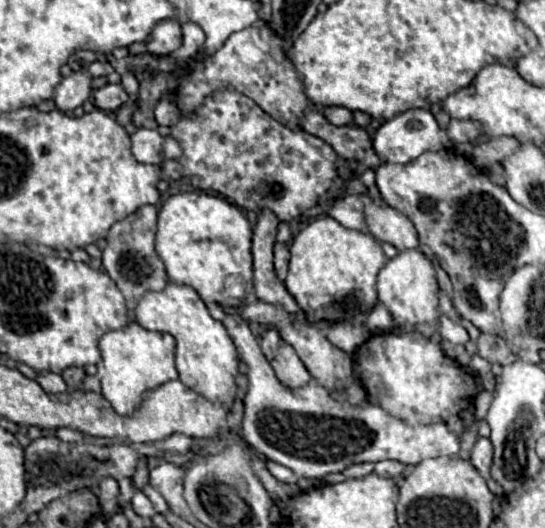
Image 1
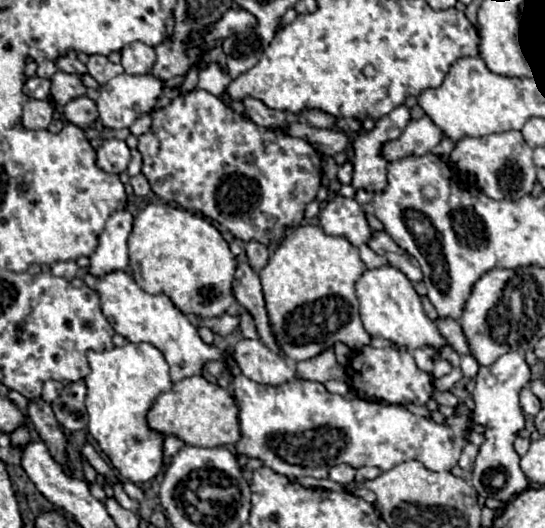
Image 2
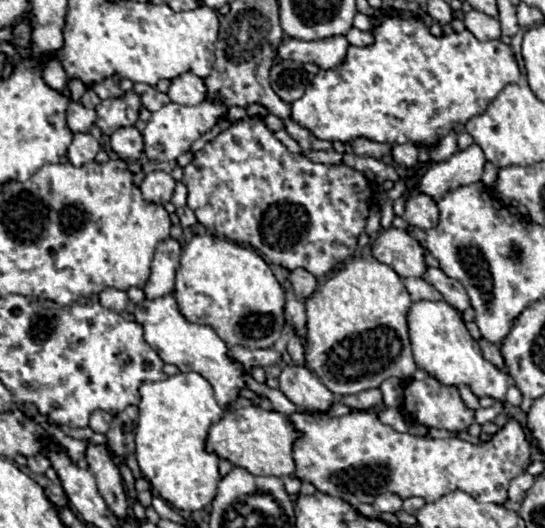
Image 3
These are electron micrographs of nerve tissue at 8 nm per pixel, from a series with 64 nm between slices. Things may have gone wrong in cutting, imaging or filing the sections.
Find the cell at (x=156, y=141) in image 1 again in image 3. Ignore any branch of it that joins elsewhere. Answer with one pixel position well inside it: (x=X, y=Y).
(x=158, y=188)

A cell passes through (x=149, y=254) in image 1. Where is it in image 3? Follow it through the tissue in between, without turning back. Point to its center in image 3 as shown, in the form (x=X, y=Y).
(x=167, y=260)

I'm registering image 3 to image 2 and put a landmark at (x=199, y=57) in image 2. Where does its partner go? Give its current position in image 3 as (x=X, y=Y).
(x=247, y=88)

